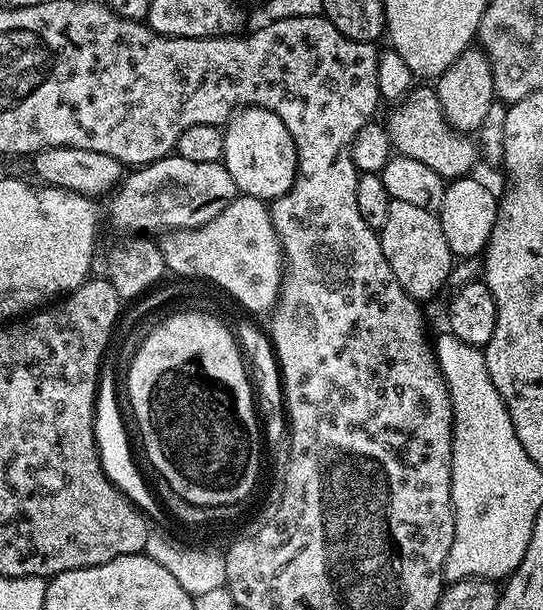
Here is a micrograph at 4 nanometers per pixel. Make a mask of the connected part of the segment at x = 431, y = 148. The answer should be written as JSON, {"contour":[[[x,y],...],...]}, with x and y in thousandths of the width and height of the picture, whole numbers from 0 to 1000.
{"contour":[[[790,138],[770,139],[753,149],[738,172],[731,195],[713,207],[729,251],[772,262],[772,269],[786,269],[794,282],[808,282],[808,289],[821,295],[858,290],[878,266],[878,239],[864,228],[869,225],[862,218],[838,210],[829,200],[820,179],[812,175],[803,146]]]}

